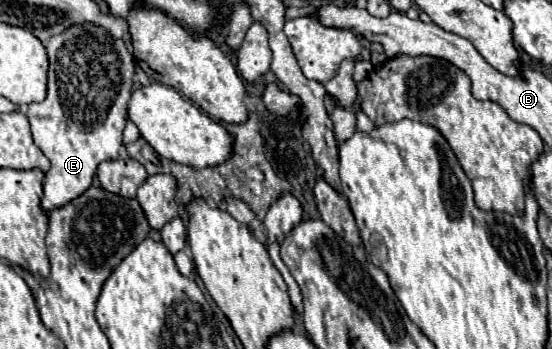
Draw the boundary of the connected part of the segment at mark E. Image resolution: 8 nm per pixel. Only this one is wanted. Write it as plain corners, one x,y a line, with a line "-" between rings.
92,24
68,28
68,32
62,32
60,36
48,40
46,50
50,58
48,96
40,104
30,104
26,116
32,126
34,144
44,152
44,156
52,164
42,182
44,186
42,210
50,214
52,210
62,208
64,204
78,198
92,186
100,162
118,158
118,150
122,148
122,130
126,126
126,104
130,100
132,90
134,58
122,40
112,40
104,32
104,28
96,28

